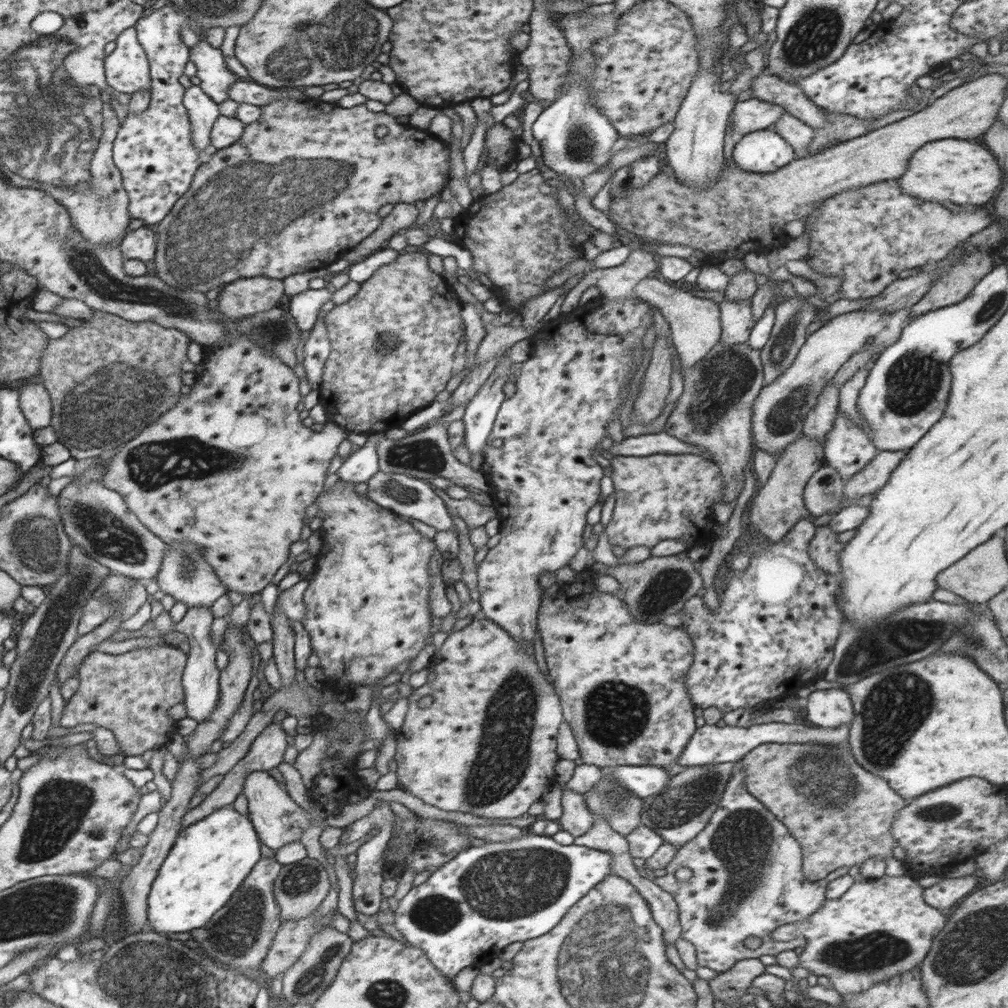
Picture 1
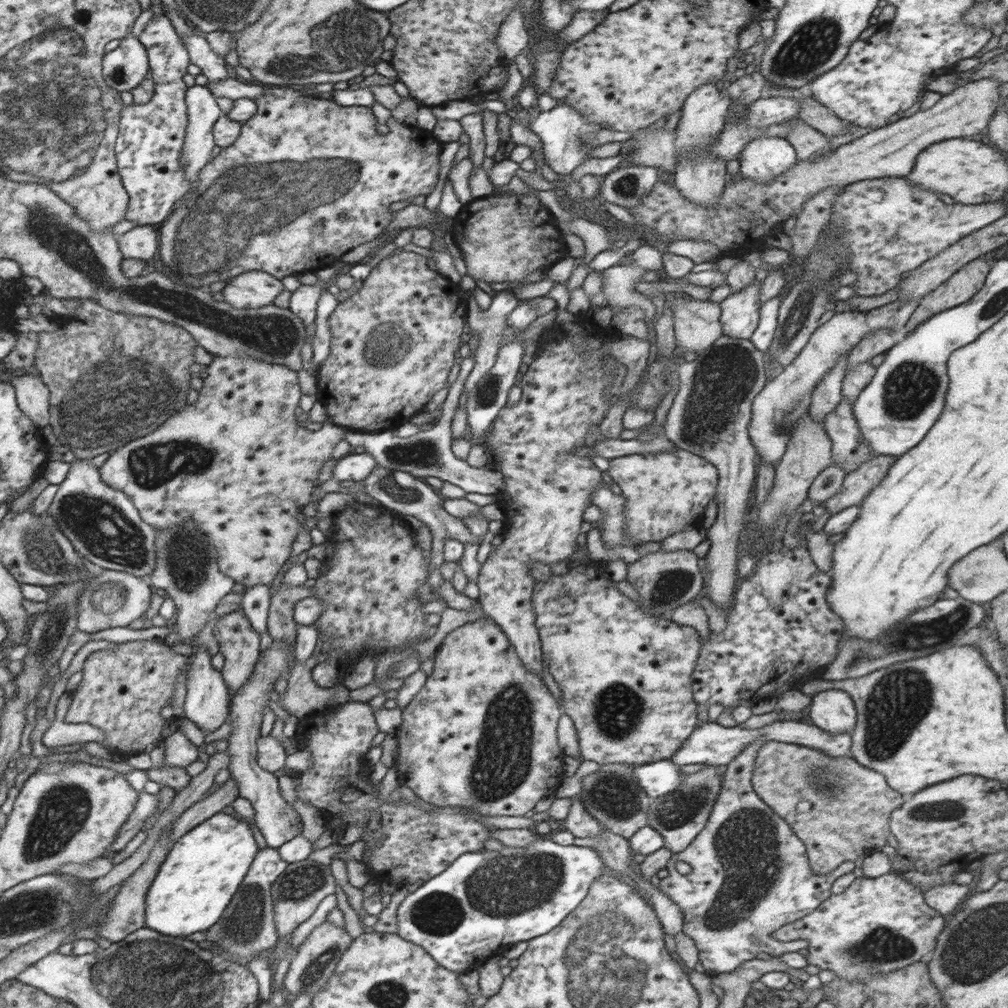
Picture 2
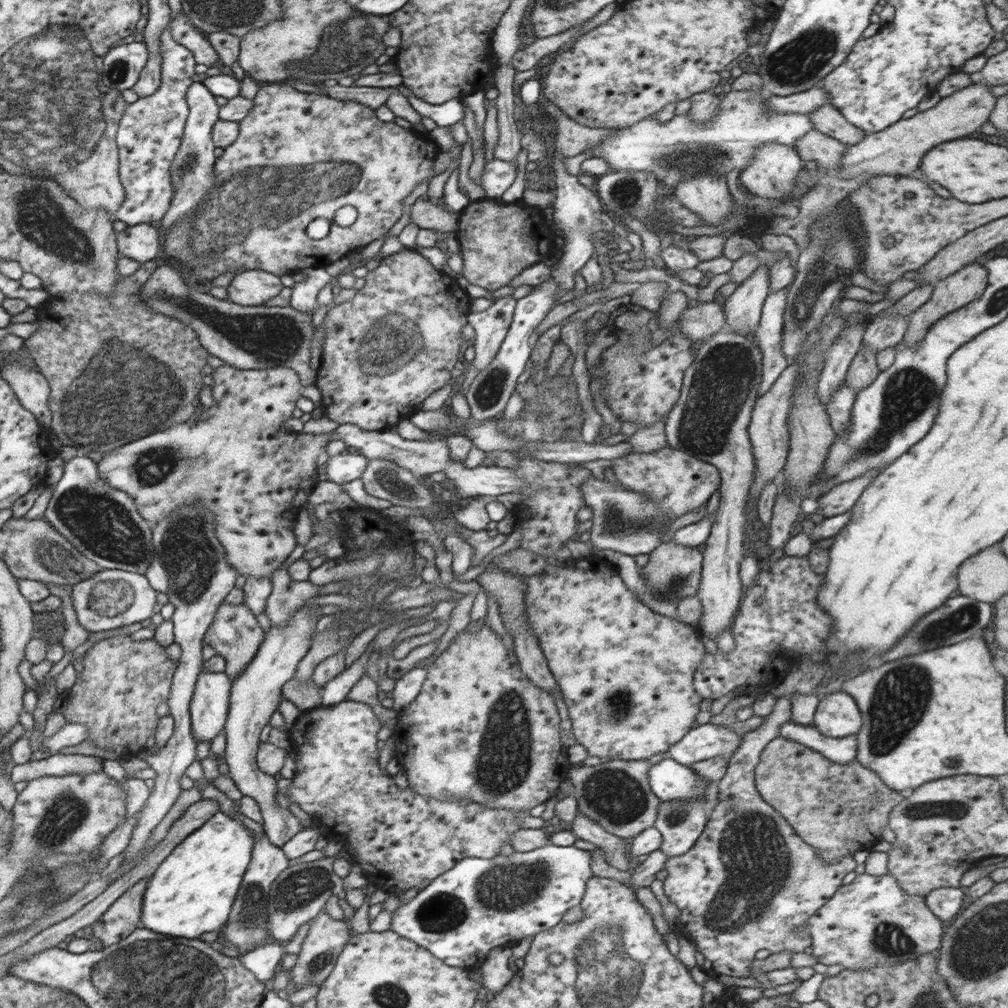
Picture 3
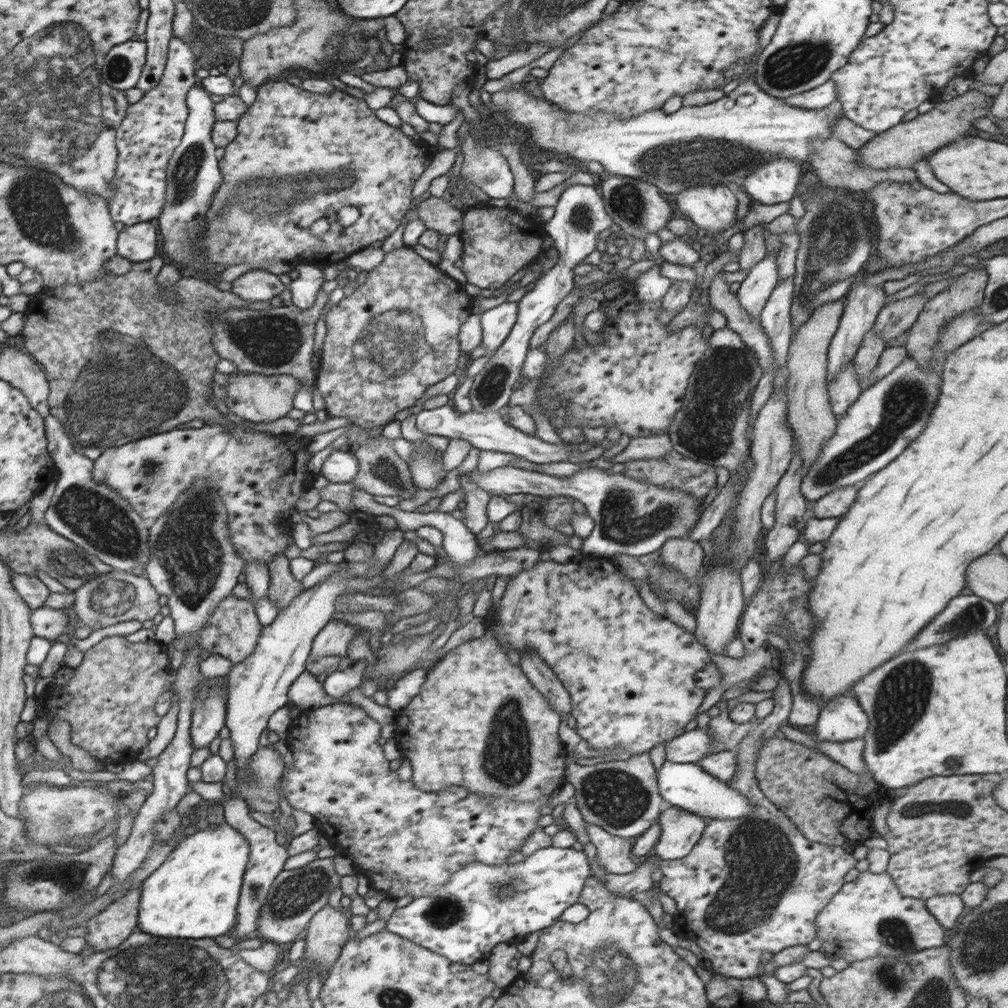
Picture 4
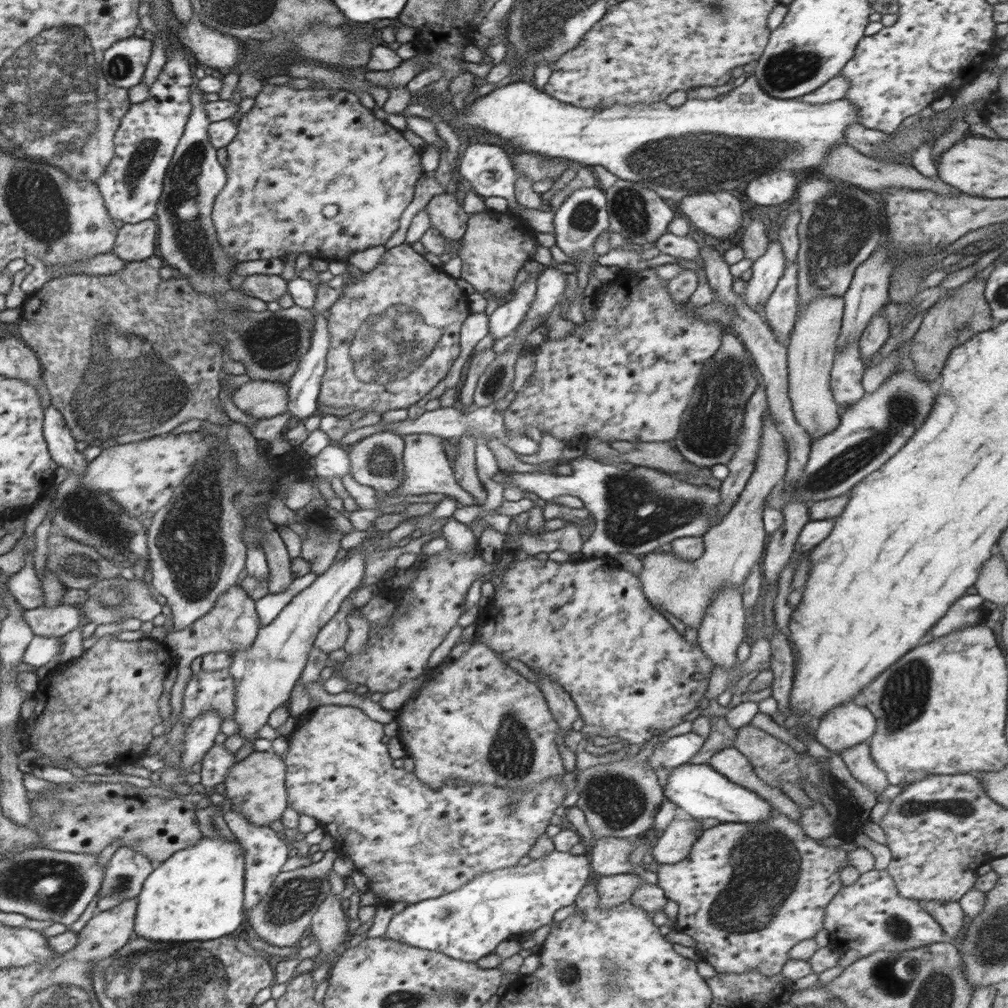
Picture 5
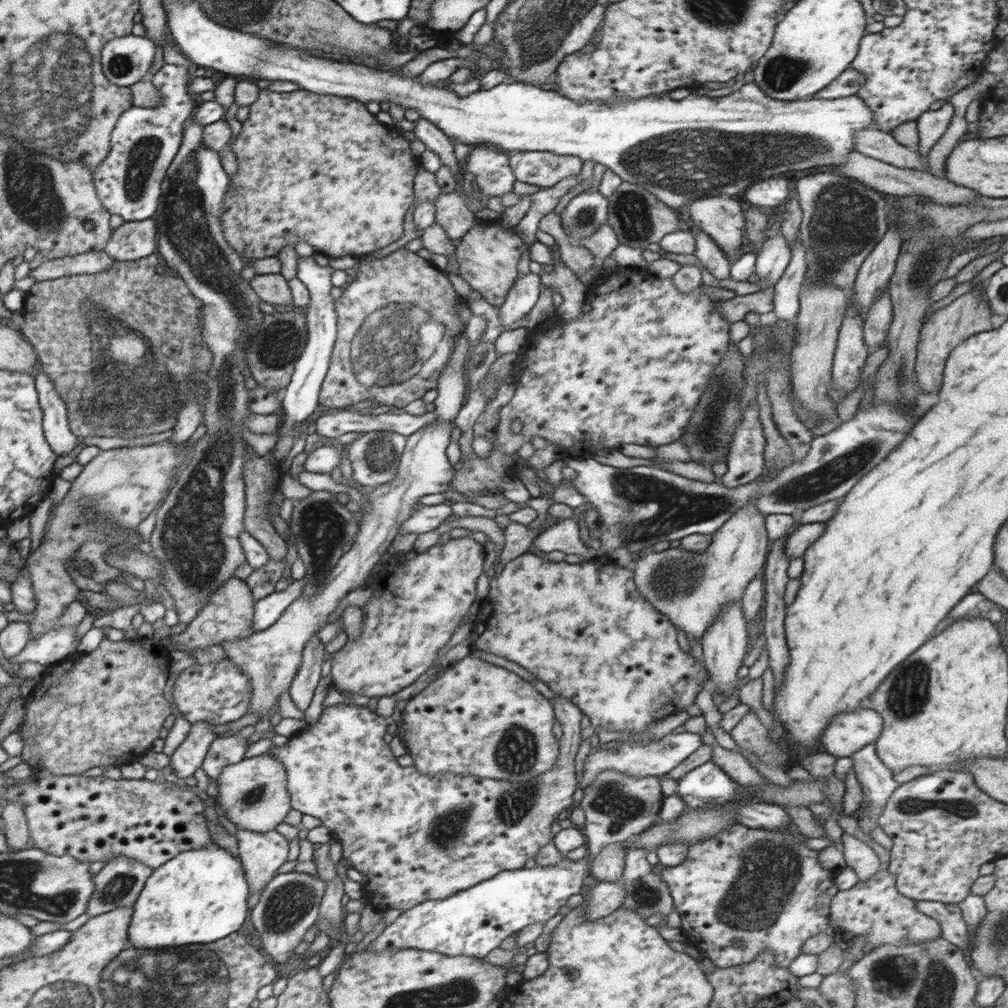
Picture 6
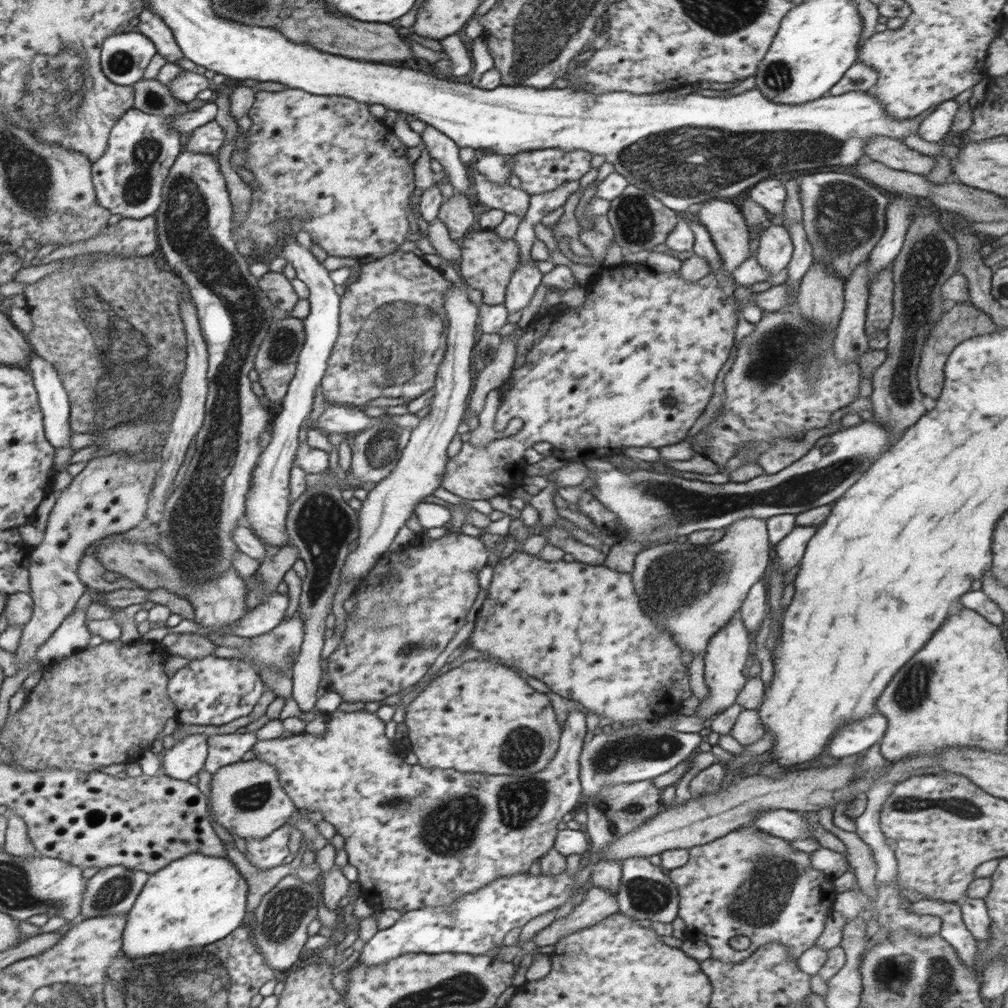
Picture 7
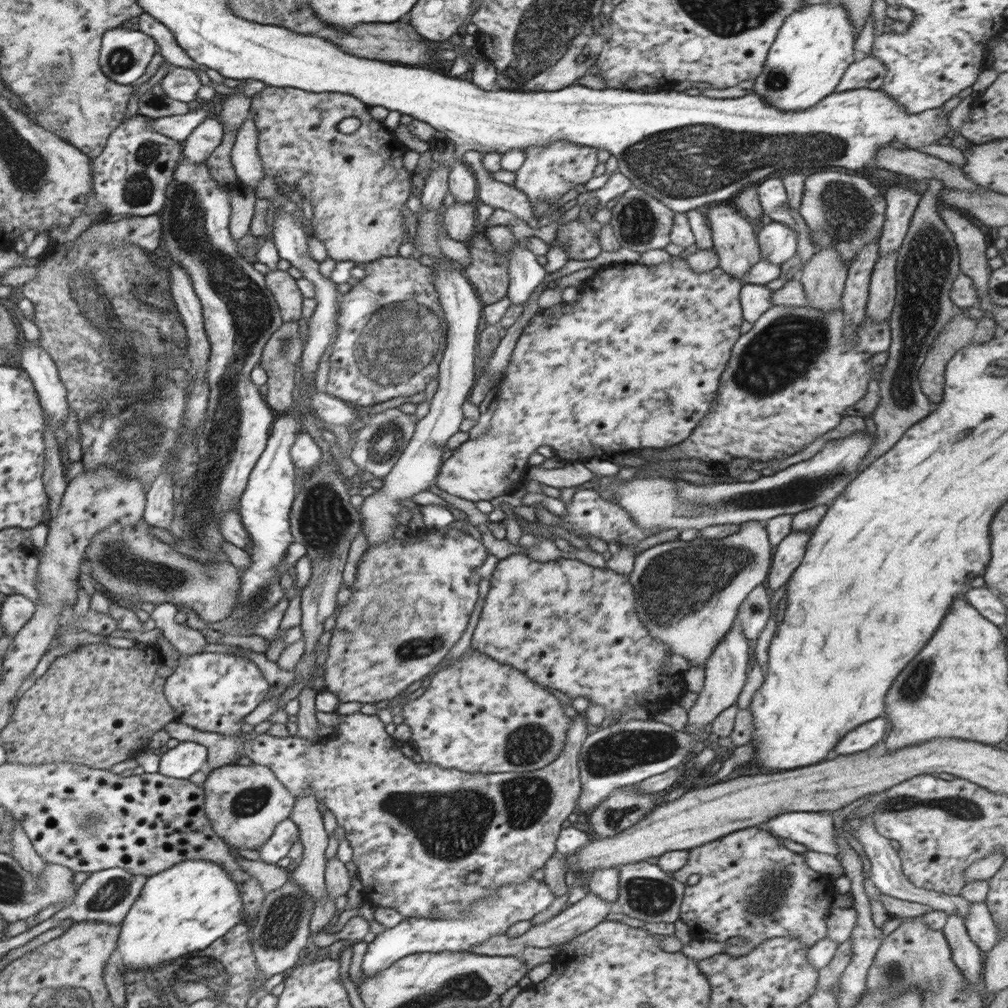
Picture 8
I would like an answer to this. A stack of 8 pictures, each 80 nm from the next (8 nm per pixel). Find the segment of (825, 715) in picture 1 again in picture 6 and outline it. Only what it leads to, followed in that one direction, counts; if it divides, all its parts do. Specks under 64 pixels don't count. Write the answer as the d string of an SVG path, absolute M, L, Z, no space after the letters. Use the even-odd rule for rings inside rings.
M863 706L854 712L838 713L824 730L821 745L835 757L850 756L860 747L875 743L884 726L874 710Z

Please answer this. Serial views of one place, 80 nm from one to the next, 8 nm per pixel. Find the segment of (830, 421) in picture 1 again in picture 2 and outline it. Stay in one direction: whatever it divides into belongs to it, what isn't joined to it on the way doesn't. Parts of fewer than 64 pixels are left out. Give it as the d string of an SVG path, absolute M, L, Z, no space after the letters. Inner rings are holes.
M843 354L835 368L817 384L811 398L811 405L809 406L809 416L817 422L823 422L827 414L833 412L836 405L843 399L841 393L841 386L848 371L847 358L849 354Z

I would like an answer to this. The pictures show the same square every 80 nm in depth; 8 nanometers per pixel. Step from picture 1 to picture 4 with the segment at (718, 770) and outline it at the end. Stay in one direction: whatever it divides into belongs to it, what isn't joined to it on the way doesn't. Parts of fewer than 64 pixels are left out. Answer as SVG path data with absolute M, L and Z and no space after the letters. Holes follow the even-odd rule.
M665 805L659 816L661 835L652 853L667 861L684 858L698 842L708 818Z

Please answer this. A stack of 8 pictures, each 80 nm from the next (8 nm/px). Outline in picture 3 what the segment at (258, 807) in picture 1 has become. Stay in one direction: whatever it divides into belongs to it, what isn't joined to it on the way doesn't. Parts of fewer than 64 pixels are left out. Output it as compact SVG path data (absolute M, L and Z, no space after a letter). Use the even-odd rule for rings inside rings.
M306 602L297 608L285 626L272 626L265 634L254 660L248 664L244 673L232 681L230 690L228 717L224 732L226 734L225 760L229 766L229 776L234 780L242 795L258 803L262 813L262 826L265 835L274 846L281 847L304 828L300 819L289 809L282 808L276 801L277 778L268 776L257 765L257 752L261 741L260 734L269 724L272 714L278 711L282 700L282 686L294 679L298 663L302 661L310 648L310 634L324 614L319 614L319 604Z

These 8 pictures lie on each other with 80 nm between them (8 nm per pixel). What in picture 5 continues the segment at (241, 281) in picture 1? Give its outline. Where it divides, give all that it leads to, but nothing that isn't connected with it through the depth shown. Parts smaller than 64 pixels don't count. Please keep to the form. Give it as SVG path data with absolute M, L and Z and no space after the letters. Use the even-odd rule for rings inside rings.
M255 274L245 276L241 290L247 296L268 303L277 301L283 294L287 293L287 282L280 275Z

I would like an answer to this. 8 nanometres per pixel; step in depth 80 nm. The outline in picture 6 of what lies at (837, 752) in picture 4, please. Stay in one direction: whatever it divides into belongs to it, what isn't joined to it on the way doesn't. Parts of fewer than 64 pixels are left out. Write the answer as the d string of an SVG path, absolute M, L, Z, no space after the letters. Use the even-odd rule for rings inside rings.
M874 743L860 747L849 757L852 758L852 766L864 796L870 802L868 815L858 822L863 833L873 839L870 830L878 825L878 817L899 783L894 780L893 771L878 758Z

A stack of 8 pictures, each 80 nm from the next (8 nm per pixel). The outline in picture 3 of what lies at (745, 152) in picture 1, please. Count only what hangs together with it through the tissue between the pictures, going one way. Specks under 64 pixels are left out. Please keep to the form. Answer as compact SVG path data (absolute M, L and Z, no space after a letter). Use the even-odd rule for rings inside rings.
M778 143L760 145L751 160L753 161L750 161L740 172L739 184L753 196L766 198L766 200L782 200L782 198L790 197L794 182L798 178L797 174L805 163L794 147Z

